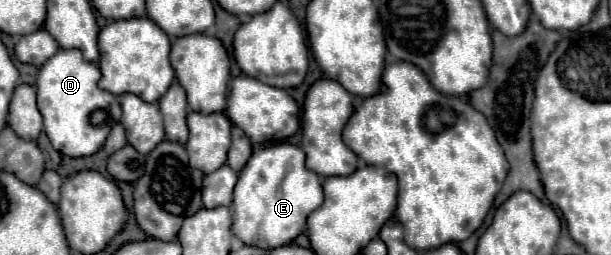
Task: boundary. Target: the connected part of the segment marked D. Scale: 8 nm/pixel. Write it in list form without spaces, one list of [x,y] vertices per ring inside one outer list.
[[[58,50],[40,68],[36,78],[38,110],[44,118],[44,132],[54,150],[64,156],[92,156],[104,144],[110,128],[120,122],[122,110],[114,94],[98,88],[100,70],[96,64],[86,62],[78,50]]]

